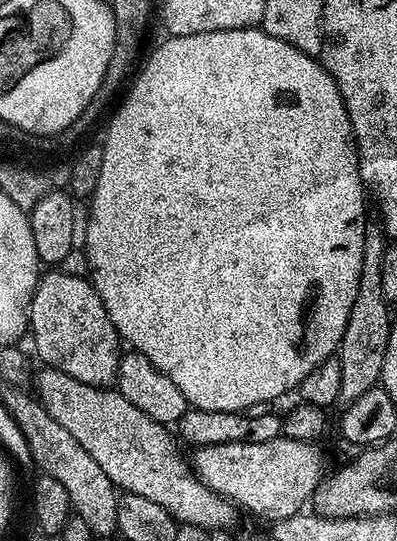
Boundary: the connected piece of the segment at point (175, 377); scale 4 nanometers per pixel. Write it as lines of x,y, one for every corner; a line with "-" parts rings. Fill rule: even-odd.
253,27
250,29
227,29
226,31
214,31
213,33
199,33
198,35
186,35
185,37
169,36
148,57
144,70
136,77
132,90
124,97
120,110
112,117
108,125
108,134
102,138
104,154
102,155
102,175
98,175
98,187
92,192
90,204
92,210
88,213
88,230
83,230
82,245
88,248
88,269
92,286
98,291
102,303
106,307
106,315
110,315
110,323
114,323
120,340
125,346
131,347
135,352
146,355
178,391
188,400
189,406
194,409
206,411
226,411
227,413
239,413
254,403
275,402
276,397
283,393
295,390
328,357
333,356
340,348
340,340
346,331
346,323
350,319
350,307
354,307
354,295
358,295
358,279
362,271
362,255
364,254
364,197
366,201
366,186
360,178
360,156
356,154
356,136
352,133
352,124
348,118
348,112
344,106
342,95
334,83
334,79
324,70
323,65
315,57
308,57
298,47
290,47
282,39
274,39
274,35
265,33
263,28

